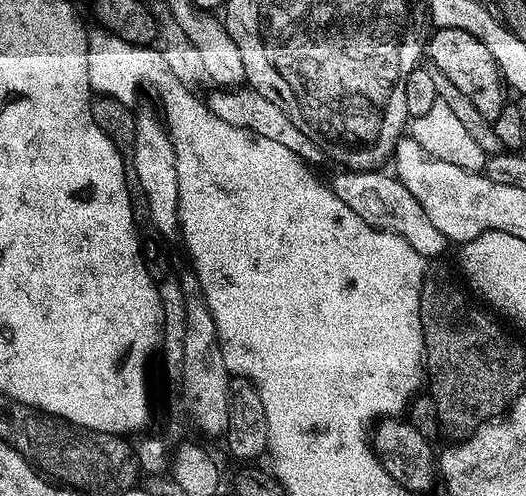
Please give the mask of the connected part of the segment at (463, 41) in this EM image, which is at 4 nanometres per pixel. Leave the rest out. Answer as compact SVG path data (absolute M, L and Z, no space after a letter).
M435 29L432 34L430 64L444 73L449 83L453 83L453 87L457 87L461 95L466 95L469 103L473 103L473 107L477 107L477 111L481 111L487 121L495 122L504 105L508 104L509 97L503 76L499 73L499 67L489 47L485 47L481 39L469 35L469 31Z

